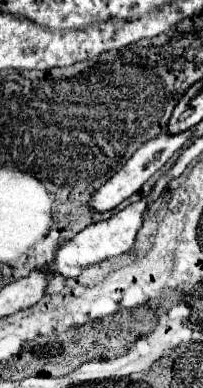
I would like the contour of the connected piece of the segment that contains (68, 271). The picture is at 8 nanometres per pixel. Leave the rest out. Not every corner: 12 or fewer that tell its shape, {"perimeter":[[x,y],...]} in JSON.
{"perimeter":[[147,201],[89,225],[61,245],[49,277],[73,279],[133,247]]}

